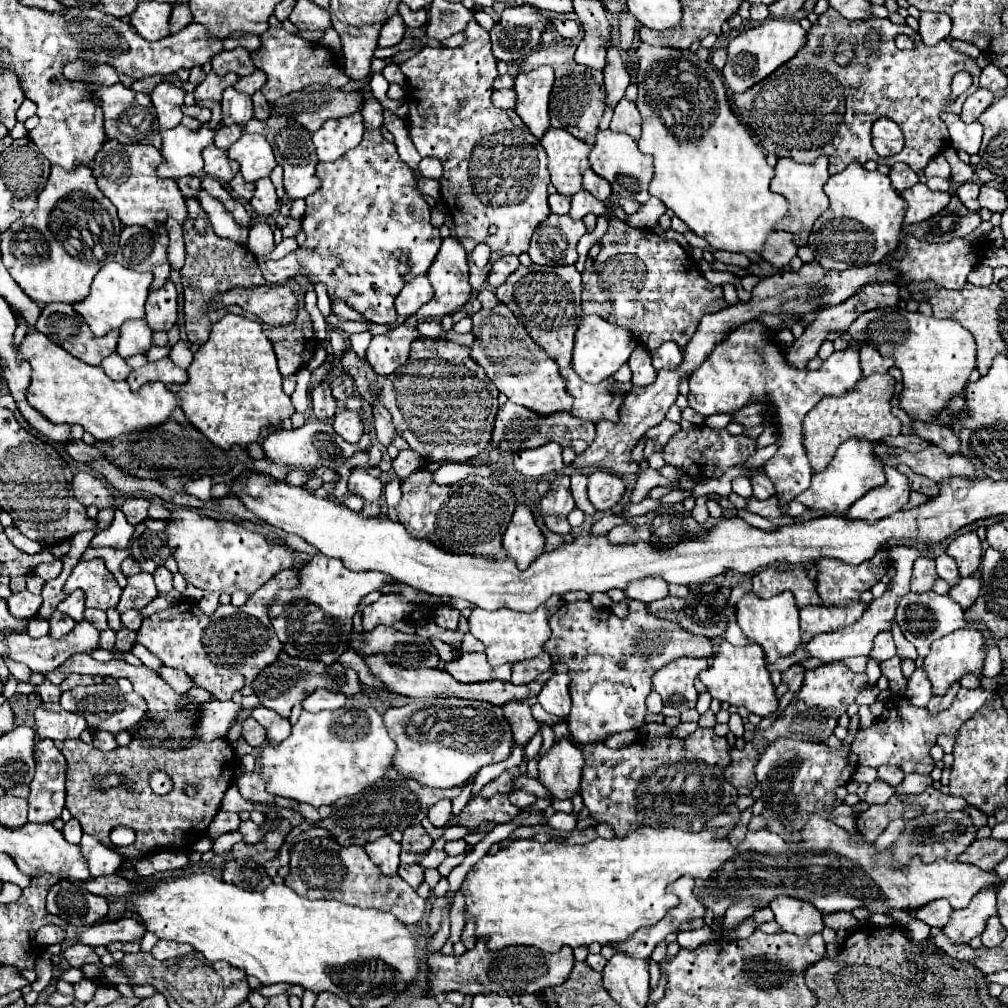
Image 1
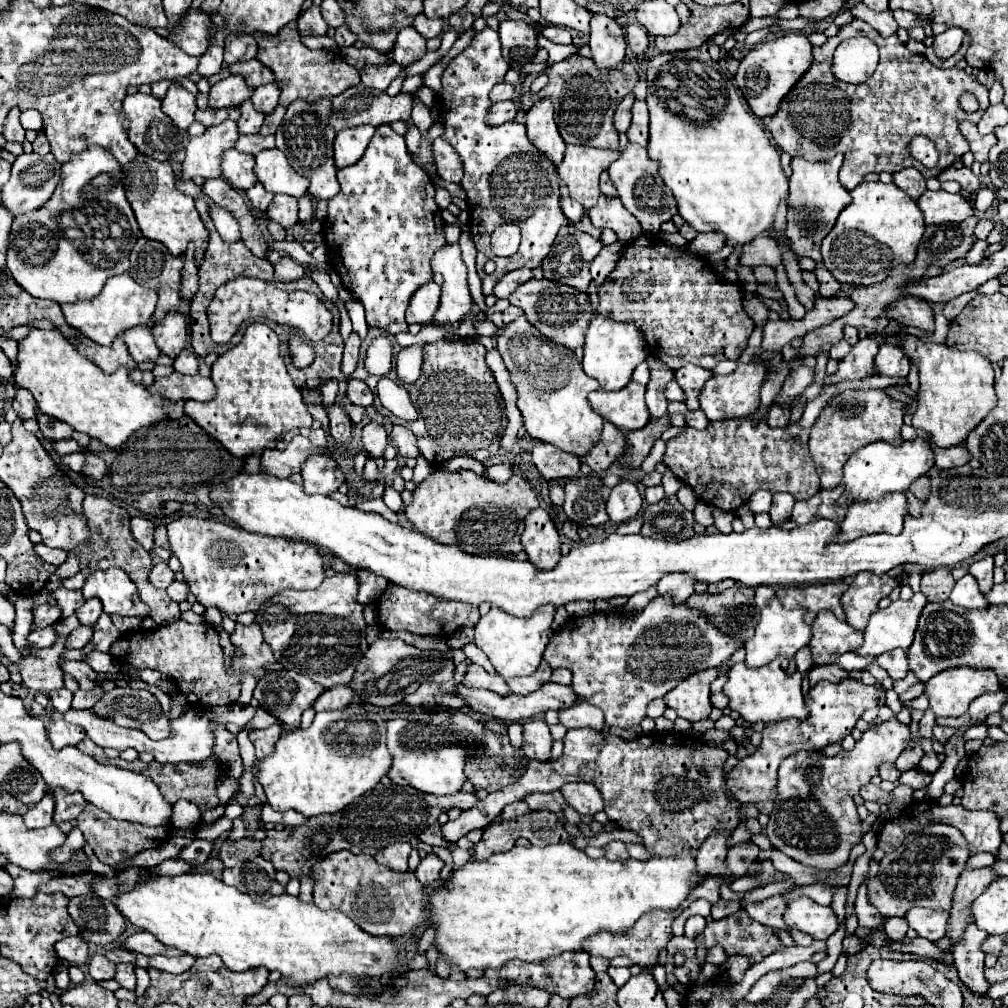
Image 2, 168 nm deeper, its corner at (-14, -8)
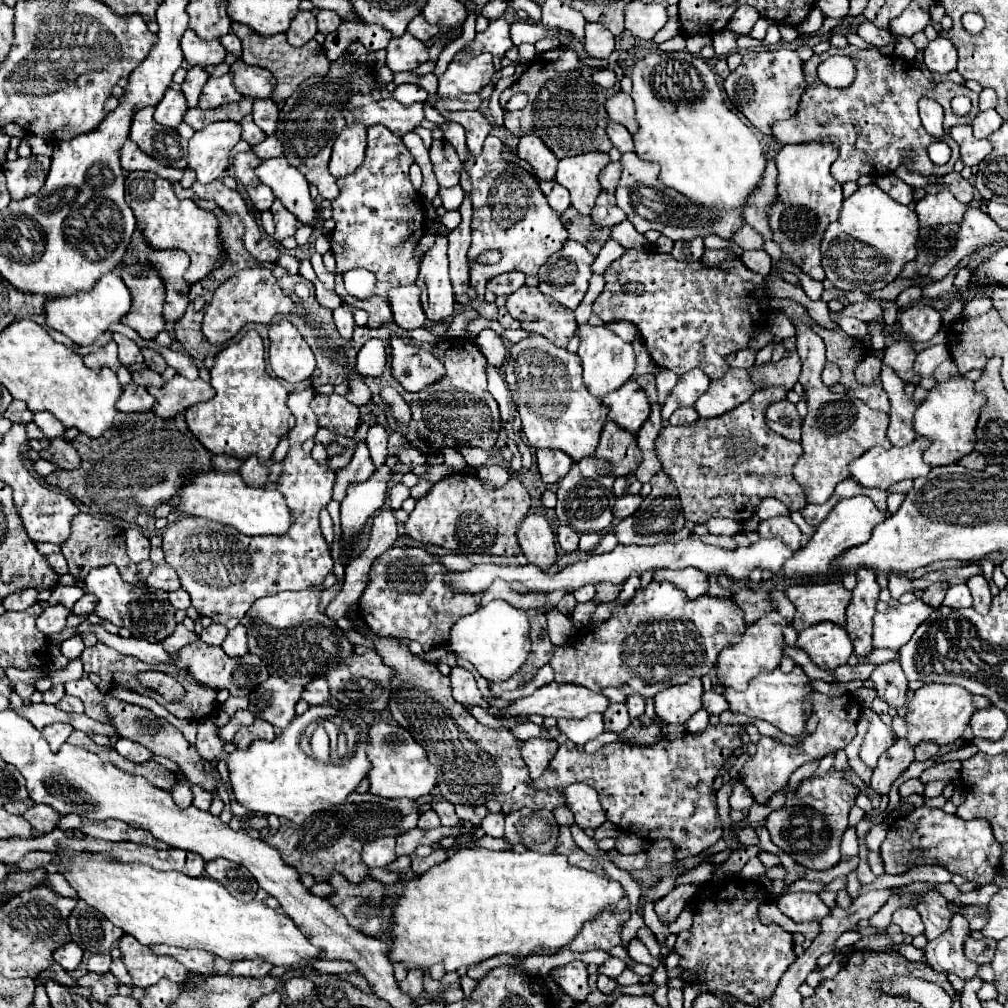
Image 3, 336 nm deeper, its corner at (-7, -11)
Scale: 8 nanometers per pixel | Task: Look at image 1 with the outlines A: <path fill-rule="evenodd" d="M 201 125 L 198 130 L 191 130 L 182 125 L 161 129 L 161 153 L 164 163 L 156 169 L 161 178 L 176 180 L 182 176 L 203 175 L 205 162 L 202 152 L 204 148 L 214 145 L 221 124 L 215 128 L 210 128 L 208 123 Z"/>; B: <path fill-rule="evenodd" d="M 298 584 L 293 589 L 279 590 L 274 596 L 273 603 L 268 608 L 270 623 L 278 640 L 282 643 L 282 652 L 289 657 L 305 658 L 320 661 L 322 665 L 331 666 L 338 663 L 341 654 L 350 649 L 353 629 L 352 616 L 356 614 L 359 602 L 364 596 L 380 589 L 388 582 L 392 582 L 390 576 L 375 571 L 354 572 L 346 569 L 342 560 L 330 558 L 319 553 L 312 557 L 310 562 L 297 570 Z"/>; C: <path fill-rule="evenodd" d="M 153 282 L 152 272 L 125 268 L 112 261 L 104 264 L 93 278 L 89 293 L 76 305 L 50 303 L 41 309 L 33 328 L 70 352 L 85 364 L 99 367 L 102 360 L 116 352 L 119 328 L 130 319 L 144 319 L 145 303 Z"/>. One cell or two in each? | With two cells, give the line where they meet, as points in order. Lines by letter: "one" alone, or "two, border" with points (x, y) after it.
A: one
B: one
C: two, border (73, 305), (73, 309), (96, 335), (100, 336), (110, 329), (118, 331)

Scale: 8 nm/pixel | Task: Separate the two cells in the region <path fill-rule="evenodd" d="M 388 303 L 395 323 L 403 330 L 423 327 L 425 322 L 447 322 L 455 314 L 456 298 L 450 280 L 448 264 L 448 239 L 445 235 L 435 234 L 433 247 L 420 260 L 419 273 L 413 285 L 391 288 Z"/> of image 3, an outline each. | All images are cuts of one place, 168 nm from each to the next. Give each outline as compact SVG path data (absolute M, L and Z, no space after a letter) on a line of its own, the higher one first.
M435 234L433 247L420 260L415 284L421 289L421 306L428 321L447 322L455 315L457 302L450 280L445 235Z
M416 284L391 288L388 303L395 323L403 330L423 327L427 321L420 301L421 289Z

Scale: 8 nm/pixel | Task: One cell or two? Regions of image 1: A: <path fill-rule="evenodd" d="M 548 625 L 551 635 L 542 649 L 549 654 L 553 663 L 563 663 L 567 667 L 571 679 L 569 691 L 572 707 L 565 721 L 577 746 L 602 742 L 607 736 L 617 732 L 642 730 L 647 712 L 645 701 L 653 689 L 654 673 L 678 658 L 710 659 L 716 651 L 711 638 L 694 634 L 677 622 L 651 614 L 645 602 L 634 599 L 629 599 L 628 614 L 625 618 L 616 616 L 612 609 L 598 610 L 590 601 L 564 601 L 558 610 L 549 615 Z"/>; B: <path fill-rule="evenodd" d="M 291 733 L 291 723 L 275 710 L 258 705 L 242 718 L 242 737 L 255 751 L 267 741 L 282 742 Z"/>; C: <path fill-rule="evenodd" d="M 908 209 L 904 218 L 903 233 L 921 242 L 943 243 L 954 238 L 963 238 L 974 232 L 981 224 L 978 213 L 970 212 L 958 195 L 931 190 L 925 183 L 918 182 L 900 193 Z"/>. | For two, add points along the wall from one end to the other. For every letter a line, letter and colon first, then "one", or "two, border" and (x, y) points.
A: one
B: two, border (247, 715), (253, 717), (264, 728), (267, 740)
C: two, border (951, 197), (947, 204), (934, 215), (922, 221), (904, 223)

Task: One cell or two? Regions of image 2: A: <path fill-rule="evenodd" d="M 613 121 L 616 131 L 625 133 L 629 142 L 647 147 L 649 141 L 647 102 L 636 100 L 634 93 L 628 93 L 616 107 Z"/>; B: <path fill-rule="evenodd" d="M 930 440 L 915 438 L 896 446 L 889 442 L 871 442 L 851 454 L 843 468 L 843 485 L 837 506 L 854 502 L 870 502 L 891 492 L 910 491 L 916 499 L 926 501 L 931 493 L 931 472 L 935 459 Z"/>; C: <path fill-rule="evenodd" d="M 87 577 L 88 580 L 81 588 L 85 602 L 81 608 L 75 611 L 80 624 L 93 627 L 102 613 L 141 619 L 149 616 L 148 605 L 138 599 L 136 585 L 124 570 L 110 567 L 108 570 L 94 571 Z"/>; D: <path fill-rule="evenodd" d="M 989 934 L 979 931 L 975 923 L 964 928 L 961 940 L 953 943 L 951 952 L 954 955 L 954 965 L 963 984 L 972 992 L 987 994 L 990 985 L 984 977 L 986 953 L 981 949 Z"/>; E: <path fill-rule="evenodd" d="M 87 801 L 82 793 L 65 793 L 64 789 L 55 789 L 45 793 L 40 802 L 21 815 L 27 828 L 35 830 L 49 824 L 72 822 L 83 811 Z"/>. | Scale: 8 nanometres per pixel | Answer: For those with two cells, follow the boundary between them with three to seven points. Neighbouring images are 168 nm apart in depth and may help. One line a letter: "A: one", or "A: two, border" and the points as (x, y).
A: two, border (635, 99), (630, 109), (630, 123), (624, 132)
B: two, border (930, 474), (916, 477), (907, 487), (908, 490)
C: two, border (85, 600), (90, 597), (96, 597), (101, 602), (103, 612)
D: one
E: two, border (51, 791), (54, 803), (53, 822)

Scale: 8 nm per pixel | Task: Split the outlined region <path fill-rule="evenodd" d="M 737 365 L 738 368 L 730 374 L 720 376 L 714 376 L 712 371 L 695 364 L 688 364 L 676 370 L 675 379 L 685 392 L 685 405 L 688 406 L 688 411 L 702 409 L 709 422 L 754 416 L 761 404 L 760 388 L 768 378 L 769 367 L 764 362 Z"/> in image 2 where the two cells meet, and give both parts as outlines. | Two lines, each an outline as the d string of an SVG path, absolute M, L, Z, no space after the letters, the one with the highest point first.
M764 362L738 363L737 365L738 368L730 374L712 375L699 392L700 409L709 418L709 422L754 416L761 404L760 388L762 388L764 380L768 378L769 367Z
M695 364L682 366L675 371L676 382L685 392L685 405L688 406L689 412L700 409L698 395L704 387L704 383L713 375L712 373L712 371L695 366Z

